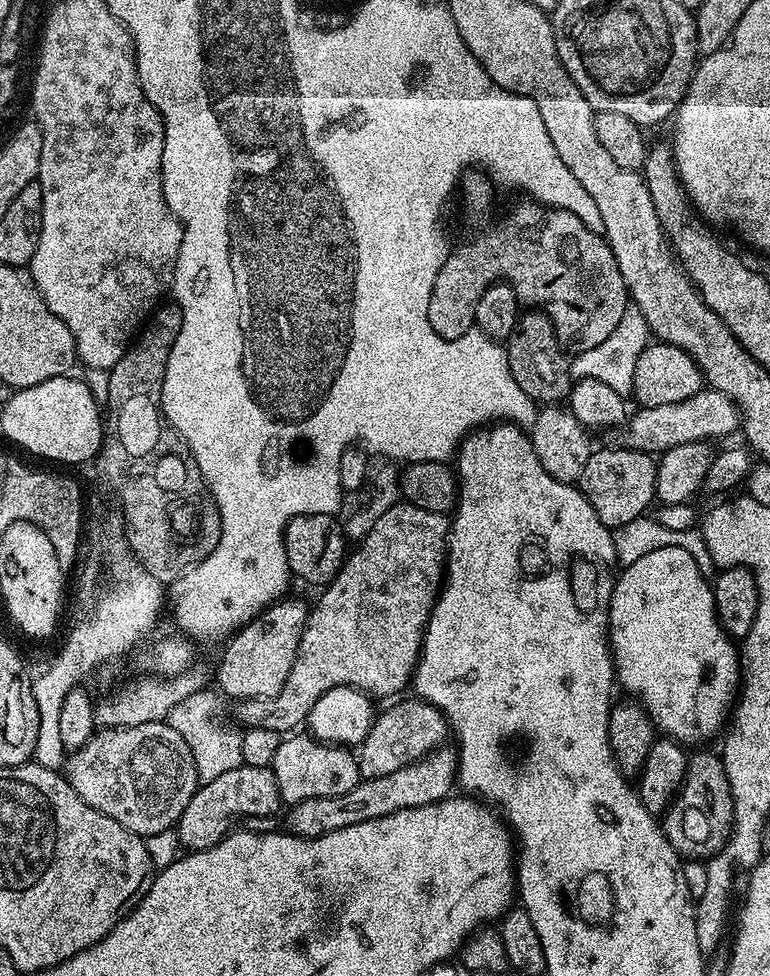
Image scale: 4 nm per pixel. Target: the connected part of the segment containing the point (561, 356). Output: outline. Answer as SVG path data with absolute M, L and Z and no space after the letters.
M535 310L523 311L504 345L510 372L524 394L529 394L538 404L558 404L567 399L574 382L571 365L547 315Z

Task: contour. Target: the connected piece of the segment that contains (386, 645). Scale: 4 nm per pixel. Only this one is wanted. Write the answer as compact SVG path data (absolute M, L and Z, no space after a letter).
M397 502L397 504L395 504L393 508L391 508L390 510L386 510L382 514L382 518L378 518L378 522L374 522L374 526L370 530L370 534L366 534L363 540L359 541L359 543L357 543L355 547L353 547L356 548L353 550L353 552L351 549L351 551L347 553L344 564L340 568L340 573L338 573L338 575L336 575L336 577L333 578L333 580L331 580L330 583L328 583L328 585L323 589L323 591L321 591L324 593L322 593L321 596L317 598L316 605L314 603L311 605L308 614L308 621L306 622L306 626L302 630L302 638L298 642L298 652L296 654L296 657L294 658L294 664L290 666L290 674L286 674L286 684L282 686L282 690L278 690L278 694L276 696L271 696L268 700L241 700L239 702L233 703L231 705L233 707L232 708L233 714L236 716L260 716L260 720L258 720L259 727L265 728L266 730L274 730L275 732L279 732L281 734L288 734L291 733L293 730L299 729L296 727L298 727L299 724L301 727L301 725L303 725L305 721L307 721L309 710L312 709L312 707L314 706L314 702L316 702L318 698L322 696L322 694L326 694L326 690L334 690L338 686L346 686L347 688L357 688L359 692L364 692L367 694L367 696L373 698L379 698L379 696L392 696L392 695L393 695L392 697L395 697L397 694L400 694L400 693L395 694L395 692L400 692L403 690L403 688L406 688L406 685L409 683L409 681L411 681L413 670L416 669L416 660L418 659L418 657L420 657L420 644L424 640L424 627L428 625L428 615L432 613L432 608L436 604L436 598L440 591L440 585L444 578L444 570L446 567L446 541L448 539L449 527L450 527L449 521L445 519L445 517L441 515L441 513L431 512L430 510L422 510L418 506L414 506L413 504L409 504L407 502Z

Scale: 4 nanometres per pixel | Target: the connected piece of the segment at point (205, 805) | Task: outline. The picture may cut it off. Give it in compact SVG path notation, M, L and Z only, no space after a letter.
M243 763L227 774L214 778L214 782L200 784L186 810L182 810L174 832L180 835L185 849L201 852L214 847L219 840L229 835L234 828L232 823L239 816L268 816L279 808L282 808L282 801L271 767L259 768Z

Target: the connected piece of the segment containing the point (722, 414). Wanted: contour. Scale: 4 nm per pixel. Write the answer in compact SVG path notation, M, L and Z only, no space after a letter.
M702 390L682 402L670 402L667 406L640 408L633 416L631 413L627 421L626 444L627 447L637 448L639 452L659 454L686 442L713 442L712 440L718 439L719 436L728 436L735 430L736 412L737 405L732 403L729 396L711 390Z

